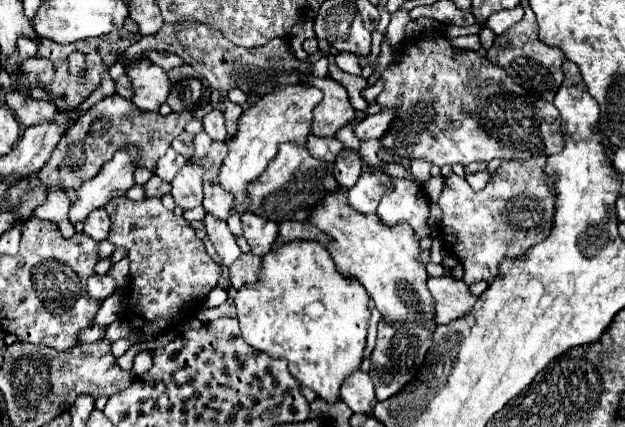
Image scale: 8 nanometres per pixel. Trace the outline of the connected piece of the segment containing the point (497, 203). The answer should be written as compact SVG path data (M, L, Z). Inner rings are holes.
M543 156L505 160L491 176L489 184L479 192L475 192L465 178L455 174L445 178L445 188L439 196L439 206L443 210L441 240L443 248L449 244L449 250L461 260L465 284L471 286L479 280L491 284L497 276L497 264L503 258L521 256L549 234L555 214L555 192L543 178L543 168Z

